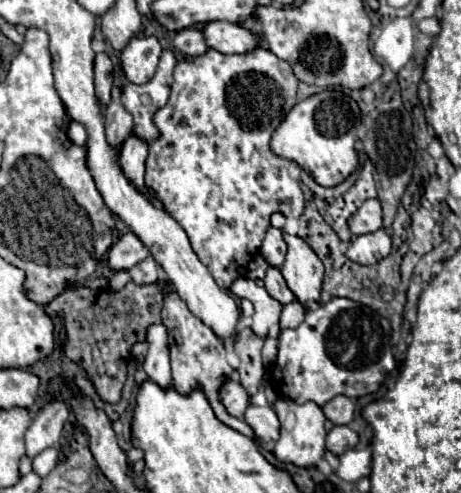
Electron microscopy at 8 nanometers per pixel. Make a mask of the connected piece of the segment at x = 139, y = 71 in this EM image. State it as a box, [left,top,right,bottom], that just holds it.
[119,35,163,83]

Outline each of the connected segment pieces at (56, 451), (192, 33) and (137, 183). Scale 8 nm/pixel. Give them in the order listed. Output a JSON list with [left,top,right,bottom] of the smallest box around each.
[[33,447,61,477],[173,29,209,57],[119,135,147,193]]

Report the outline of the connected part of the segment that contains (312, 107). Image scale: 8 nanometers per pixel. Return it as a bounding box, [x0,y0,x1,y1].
[271,91,359,187]

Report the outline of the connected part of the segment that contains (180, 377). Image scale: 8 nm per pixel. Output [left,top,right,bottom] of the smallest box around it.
[157,279,259,441]

